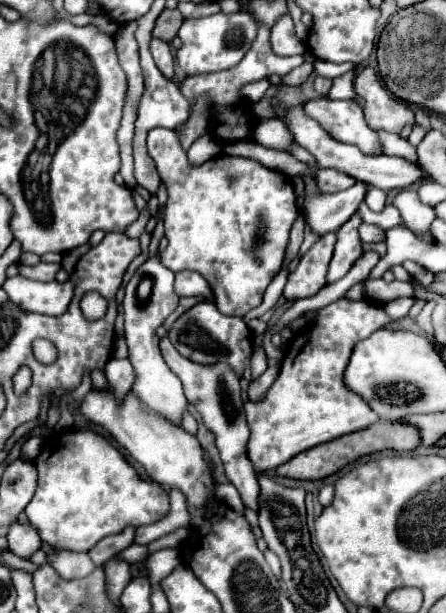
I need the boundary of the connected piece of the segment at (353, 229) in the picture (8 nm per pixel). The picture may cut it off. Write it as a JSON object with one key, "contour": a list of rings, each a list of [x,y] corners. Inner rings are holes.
{"contour":[[[354,213],[336,233],[337,241],[326,276],[327,284],[342,279],[350,271],[354,261],[360,259],[360,255],[364,253],[362,241],[360,241],[360,235],[358,235],[360,225],[362,225],[362,219],[360,219],[358,213]]]}

